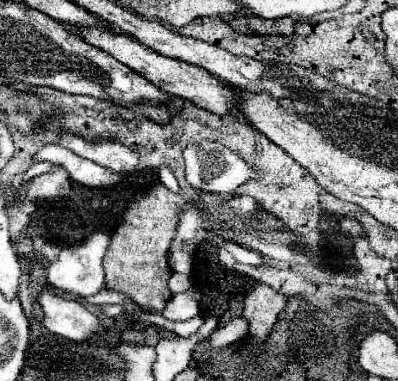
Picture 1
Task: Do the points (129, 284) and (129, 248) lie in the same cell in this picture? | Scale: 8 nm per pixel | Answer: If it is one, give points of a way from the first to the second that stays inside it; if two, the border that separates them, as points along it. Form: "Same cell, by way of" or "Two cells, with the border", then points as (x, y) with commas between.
Same cell, by way of (127, 266)

